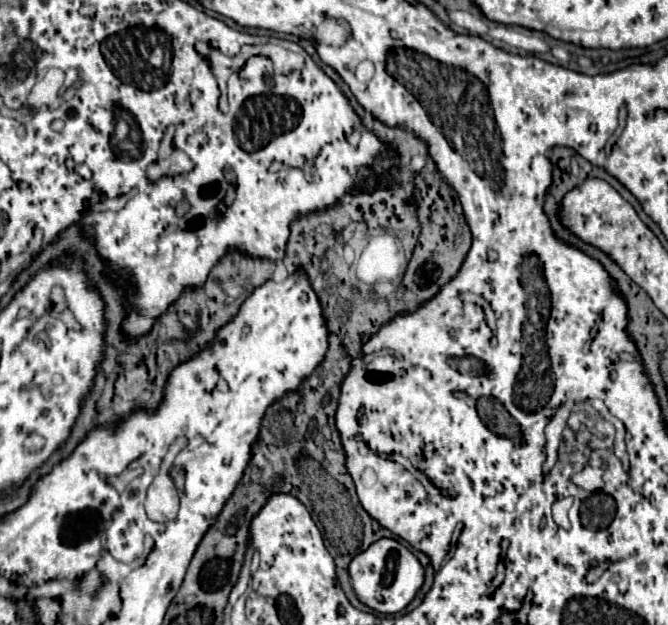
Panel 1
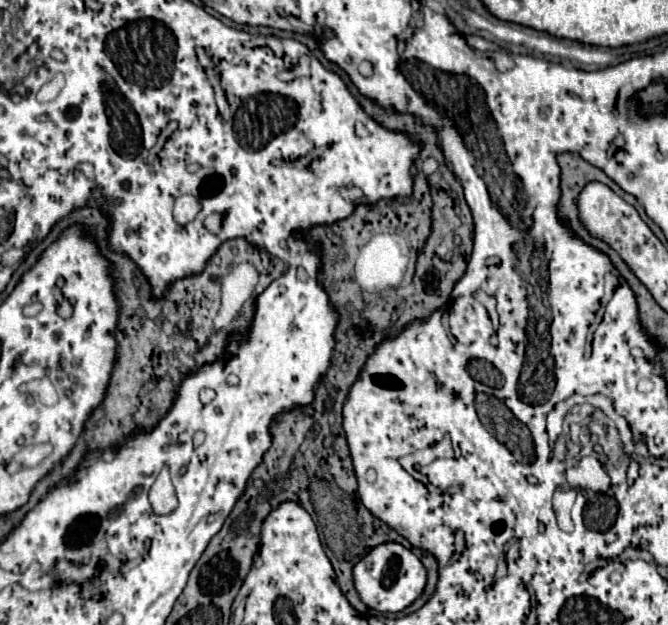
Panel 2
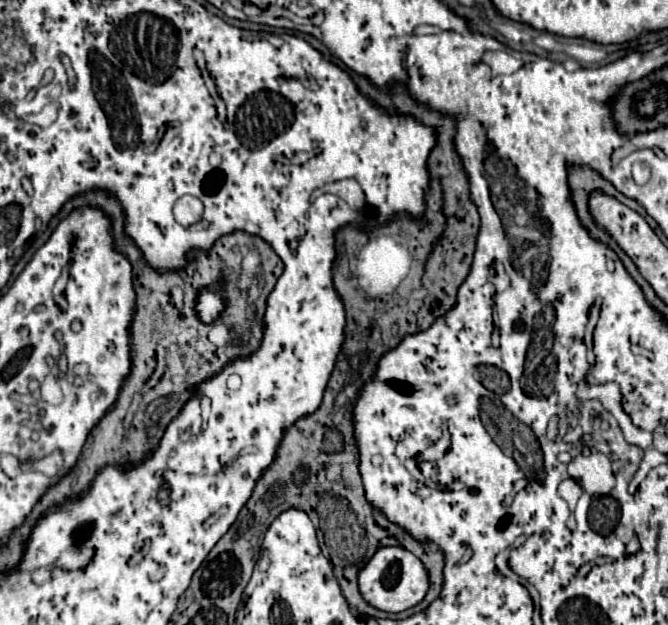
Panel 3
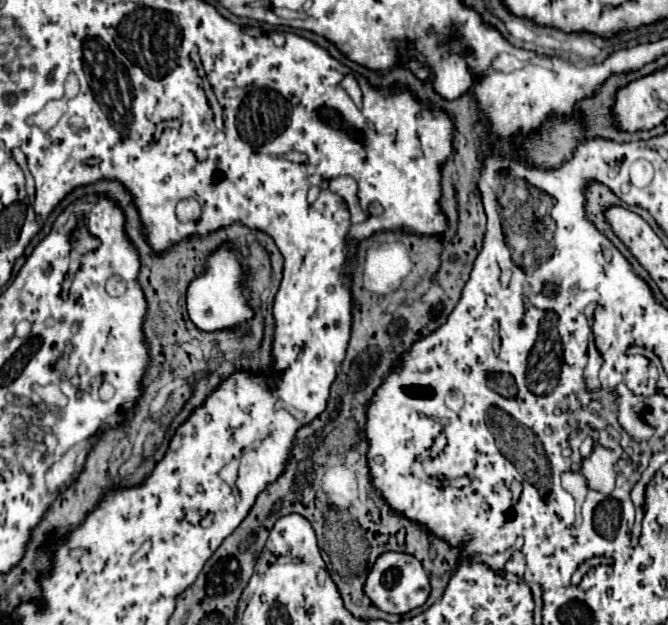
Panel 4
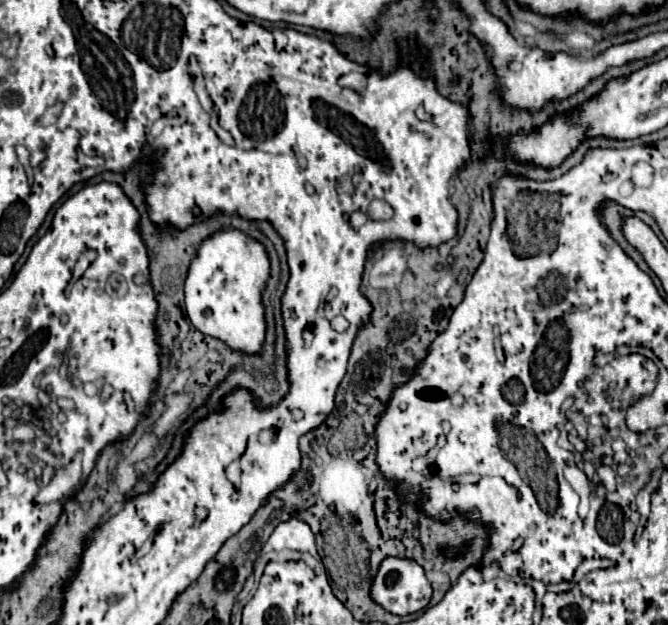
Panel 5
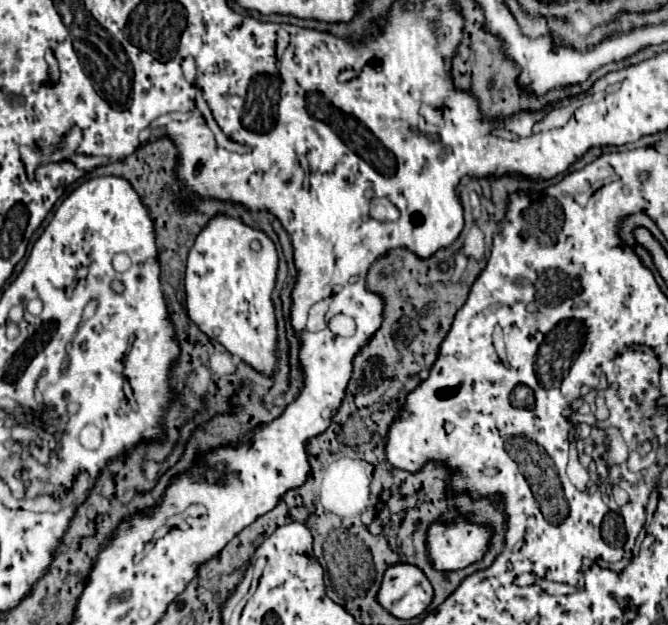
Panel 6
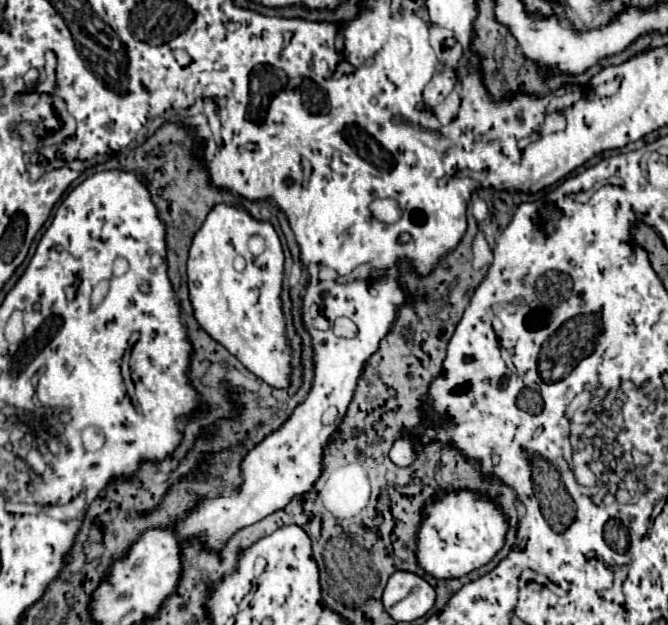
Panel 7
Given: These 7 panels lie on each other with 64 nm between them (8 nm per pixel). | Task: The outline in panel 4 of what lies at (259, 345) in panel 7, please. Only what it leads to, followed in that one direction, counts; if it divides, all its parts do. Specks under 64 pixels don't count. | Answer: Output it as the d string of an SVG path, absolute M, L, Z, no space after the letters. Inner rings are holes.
M222 244L208 260L206 272L192 280L188 286L188 314L190 320L206 332L214 332L220 328L234 328L252 318L252 310L246 304L246 296L242 292L242 280L246 278L246 268L240 264L232 244Z

